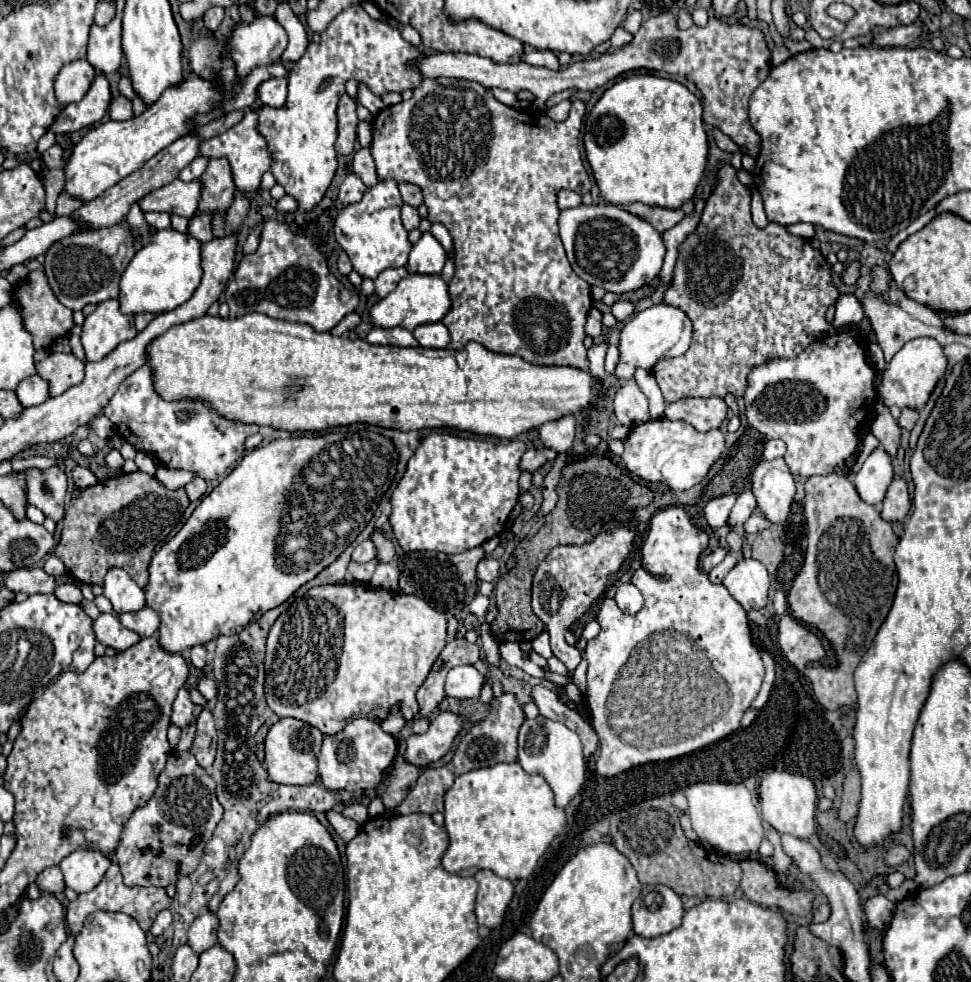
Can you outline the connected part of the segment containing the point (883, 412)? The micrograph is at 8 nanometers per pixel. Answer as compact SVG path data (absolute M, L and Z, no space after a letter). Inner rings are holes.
M876 401L876 415L874 415L874 423L872 423L872 433L878 437L884 451L894 457L896 449L900 445L900 427L894 421L894 417L890 415L890 409L880 401Z

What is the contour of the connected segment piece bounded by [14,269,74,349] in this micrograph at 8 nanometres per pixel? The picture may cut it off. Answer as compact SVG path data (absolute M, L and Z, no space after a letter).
M42 269L30 271L26 281L14 289L14 303L18 303L18 307L22 309L22 323L26 331L32 335L36 349L48 349L58 337L64 337L74 327L72 309L64 307L56 299L52 289L48 287L48 279Z

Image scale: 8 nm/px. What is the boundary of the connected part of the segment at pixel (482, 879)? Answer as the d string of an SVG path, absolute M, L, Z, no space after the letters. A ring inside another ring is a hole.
M482 869L476 875L480 885L476 897L476 917L478 925L486 925L490 929L500 927L506 915L506 909L514 895L514 885L508 879L498 877L496 873Z

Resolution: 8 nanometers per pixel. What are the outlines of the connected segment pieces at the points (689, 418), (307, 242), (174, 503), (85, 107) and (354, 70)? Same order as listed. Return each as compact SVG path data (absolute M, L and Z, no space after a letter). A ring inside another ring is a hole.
M710 397L710 399L678 399L670 405L666 405L664 417L666 419L680 419L690 423L696 431L710 431L718 429L722 421L726 419L726 403L720 397Z
M266 221L262 225L258 249L252 255L242 257L224 297L232 319L258 311L268 317L306 323L314 331L330 331L344 315L358 307L356 293L344 289L328 271L318 245L306 235L292 233L282 221Z
M136 471L120 473L92 487L78 487L78 491L80 495L70 501L62 519L62 537L54 555L82 583L102 585L106 571L120 567L140 587L146 587L148 563L156 547L168 539L190 503L184 489L168 491L152 475Z
M98 73L92 81L92 87L82 97L80 103L70 103L62 109L62 113L52 123L54 133L74 133L84 127L98 123L110 105L110 85L102 73Z
M352 5L338 13L322 31L322 41L308 45L300 61L294 63L288 75L286 103L276 109L256 109L258 131L272 155L270 171L286 195L296 199L300 211L312 211L322 201L336 173L336 107L344 93L344 83L348 79L364 81L376 95L414 89L422 75L416 69L408 69L408 63L420 57L424 53L412 47L400 35L400 29L372 19L360 5Z

